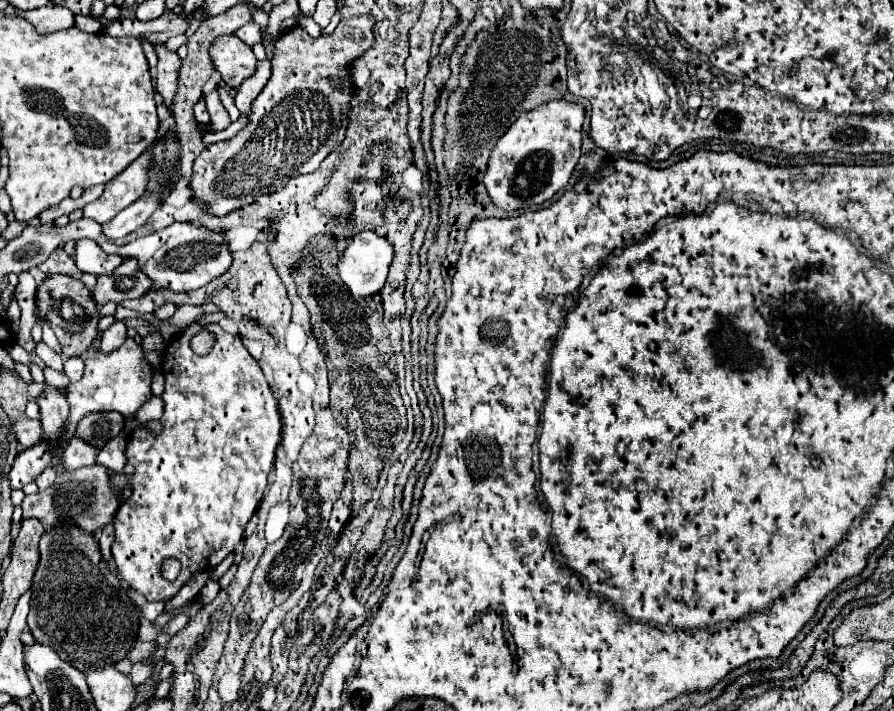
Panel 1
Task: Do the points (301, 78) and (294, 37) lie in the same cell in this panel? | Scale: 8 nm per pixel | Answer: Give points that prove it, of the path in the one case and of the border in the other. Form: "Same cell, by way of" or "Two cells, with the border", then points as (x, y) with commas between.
Same cell, by way of (304, 55)

